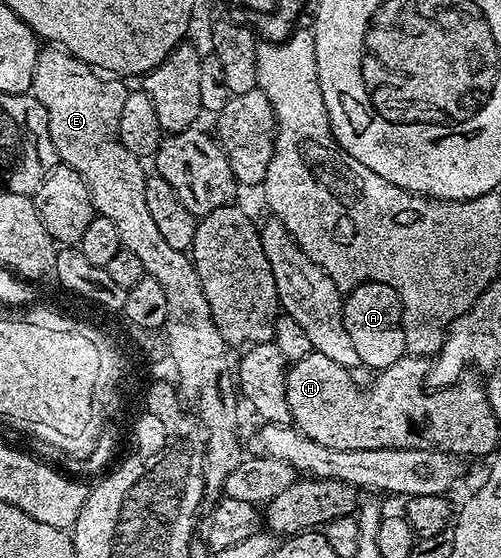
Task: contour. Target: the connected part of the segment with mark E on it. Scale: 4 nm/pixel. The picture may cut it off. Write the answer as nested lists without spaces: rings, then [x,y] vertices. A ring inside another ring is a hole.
[[[45,45],[37,52],[31,93],[47,113],[48,142],[57,150],[61,158],[58,160],[83,177],[91,193],[94,212],[115,221],[122,248],[143,261],[146,276],[155,281],[159,281],[159,277],[195,277],[197,269],[192,258],[184,251],[171,249],[171,245],[163,241],[147,210],[147,171],[141,168],[144,167],[142,160],[133,156],[119,137],[119,117],[127,94],[127,87],[121,83],[124,82],[120,78],[106,77],[68,51]]]

